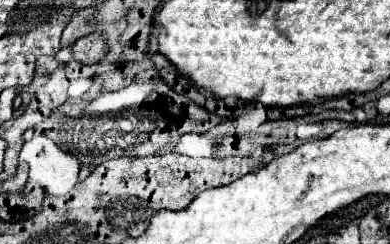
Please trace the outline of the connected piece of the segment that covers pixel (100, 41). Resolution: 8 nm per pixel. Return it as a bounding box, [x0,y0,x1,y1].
[74,32,110,64]

